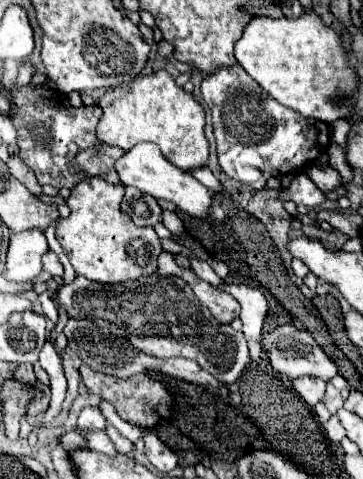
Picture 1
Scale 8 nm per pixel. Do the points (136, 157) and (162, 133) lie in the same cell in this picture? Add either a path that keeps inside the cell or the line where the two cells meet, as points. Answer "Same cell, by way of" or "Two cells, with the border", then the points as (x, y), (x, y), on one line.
Two cells, with the border (125, 152), (137, 144), (152, 142), (160, 147), (162, 155), (170, 163), (173, 163), (177, 168), (190, 172)

